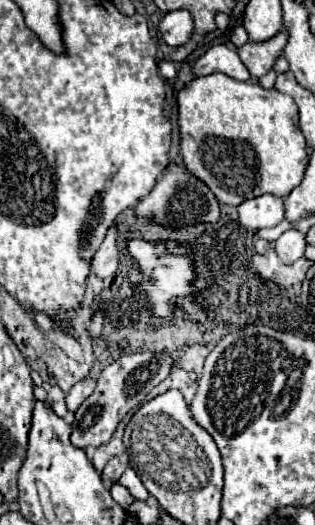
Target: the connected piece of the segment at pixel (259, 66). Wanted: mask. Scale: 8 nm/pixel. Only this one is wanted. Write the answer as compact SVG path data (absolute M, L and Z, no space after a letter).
M282 30L278 36L266 40L266 42L250 42L238 48L238 56L240 60L246 64L246 68L250 70L250 74L254 78L264 76L268 70L272 70L276 58L282 54L284 46L286 46L288 34L286 30Z

